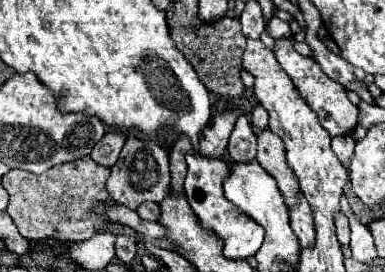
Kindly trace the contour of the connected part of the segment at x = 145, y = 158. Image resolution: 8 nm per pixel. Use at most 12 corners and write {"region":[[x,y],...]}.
{"region":[[130,136],[106,190],[136,210],[164,200],[168,150]]}

